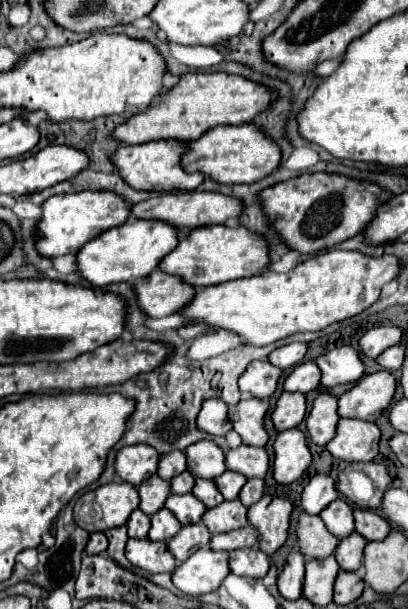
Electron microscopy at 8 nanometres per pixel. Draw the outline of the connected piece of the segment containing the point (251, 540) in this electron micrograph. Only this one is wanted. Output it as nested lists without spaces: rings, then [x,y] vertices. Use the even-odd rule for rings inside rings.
[[[240,528],[240,530],[232,530],[232,532],[224,532],[224,534],[214,534],[210,540],[210,548],[212,550],[238,550],[238,548],[248,548],[248,546],[256,546],[256,532],[252,532],[252,528]]]

